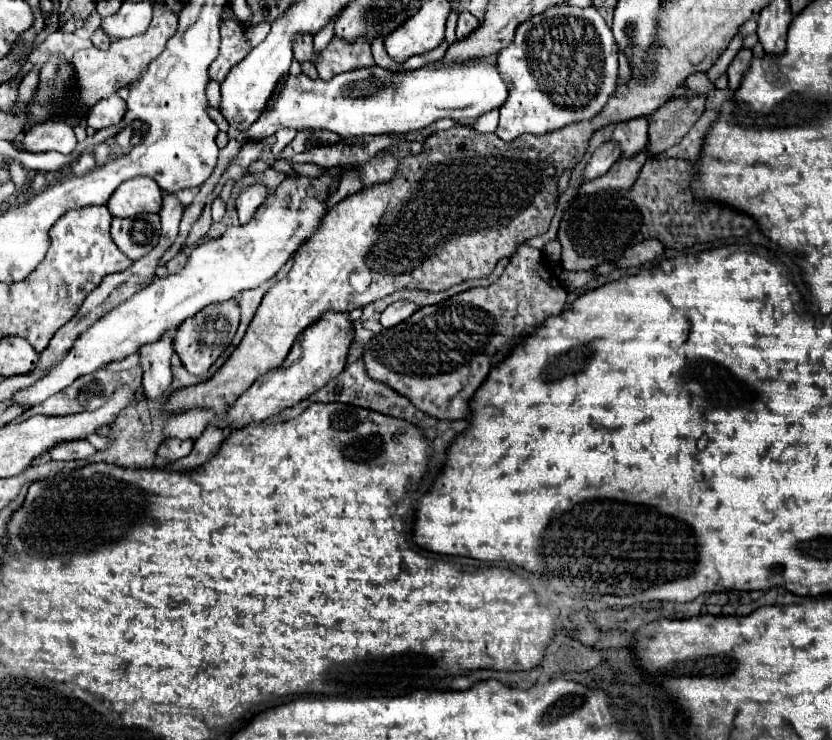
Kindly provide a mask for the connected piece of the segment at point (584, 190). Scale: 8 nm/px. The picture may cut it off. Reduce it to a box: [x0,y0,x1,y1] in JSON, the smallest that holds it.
[580,148,648,194]

